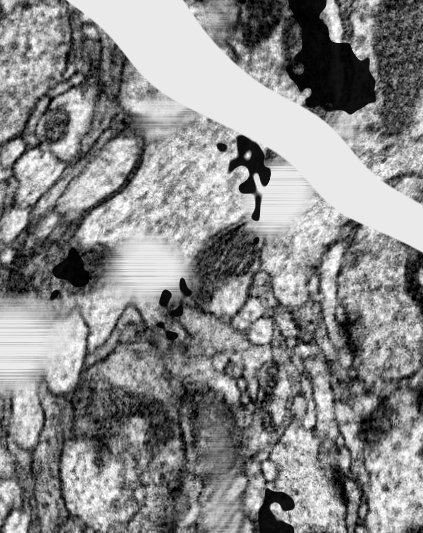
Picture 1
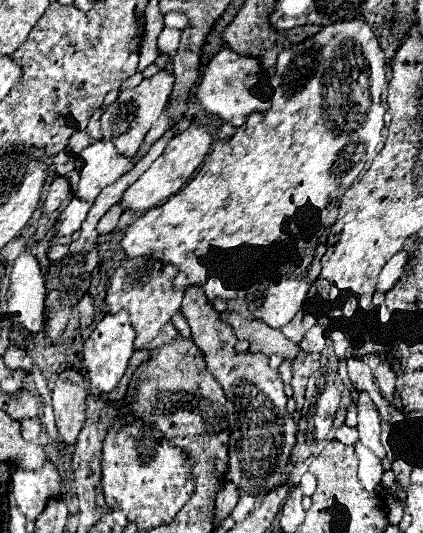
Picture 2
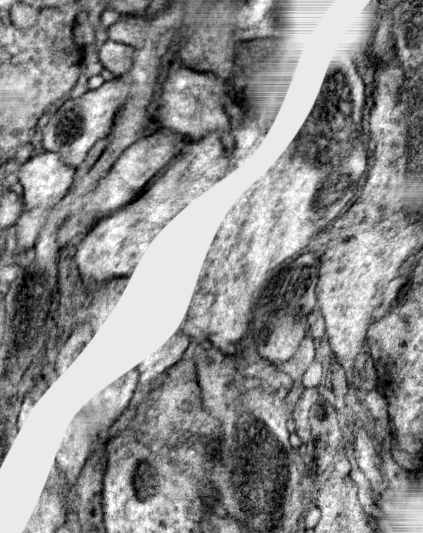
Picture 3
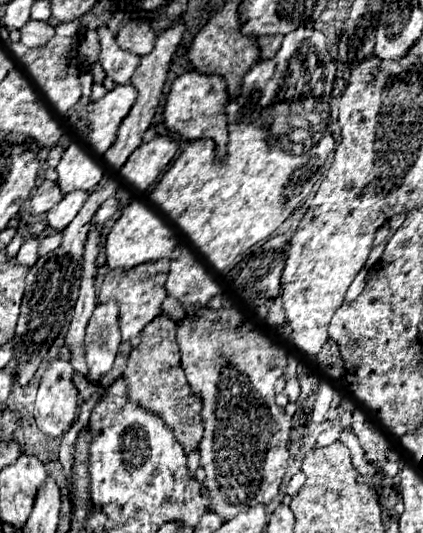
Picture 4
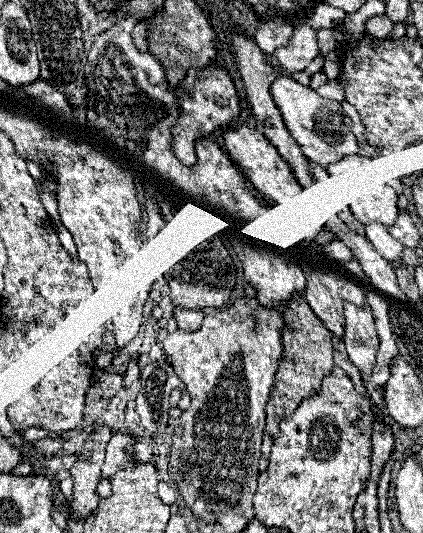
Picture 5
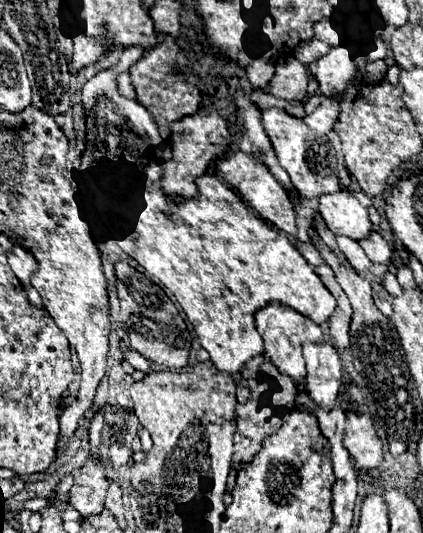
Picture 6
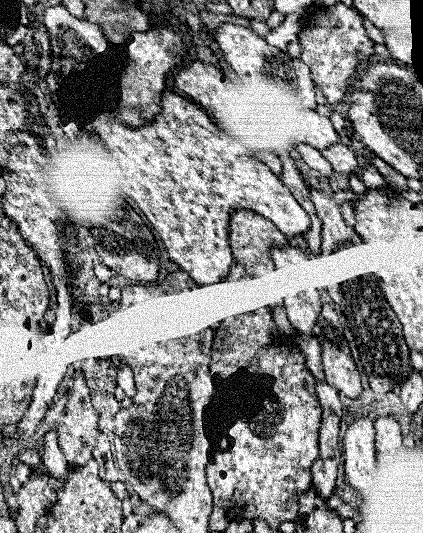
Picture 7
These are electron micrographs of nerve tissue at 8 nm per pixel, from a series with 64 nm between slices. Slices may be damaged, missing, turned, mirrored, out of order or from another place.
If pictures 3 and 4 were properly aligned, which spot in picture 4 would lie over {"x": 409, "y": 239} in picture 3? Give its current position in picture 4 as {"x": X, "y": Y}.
{"x": 376, "y": 216}

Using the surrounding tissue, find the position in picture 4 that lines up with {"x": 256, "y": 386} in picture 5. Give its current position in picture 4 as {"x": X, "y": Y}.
{"x": 207, "y": 396}

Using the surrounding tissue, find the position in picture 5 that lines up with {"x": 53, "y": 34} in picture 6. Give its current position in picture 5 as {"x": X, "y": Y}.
{"x": 60, "y": 9}

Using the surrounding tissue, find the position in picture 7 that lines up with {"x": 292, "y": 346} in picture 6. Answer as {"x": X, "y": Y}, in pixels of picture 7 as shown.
{"x": 264, "y": 257}

